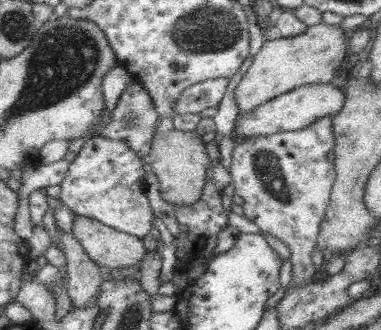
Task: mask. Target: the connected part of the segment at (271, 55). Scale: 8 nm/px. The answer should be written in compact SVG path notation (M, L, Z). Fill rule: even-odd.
M322 22L307 26L304 33L294 37L266 39L235 89L234 99L239 114L254 110L301 85L330 83L349 55L348 34L340 25Z

